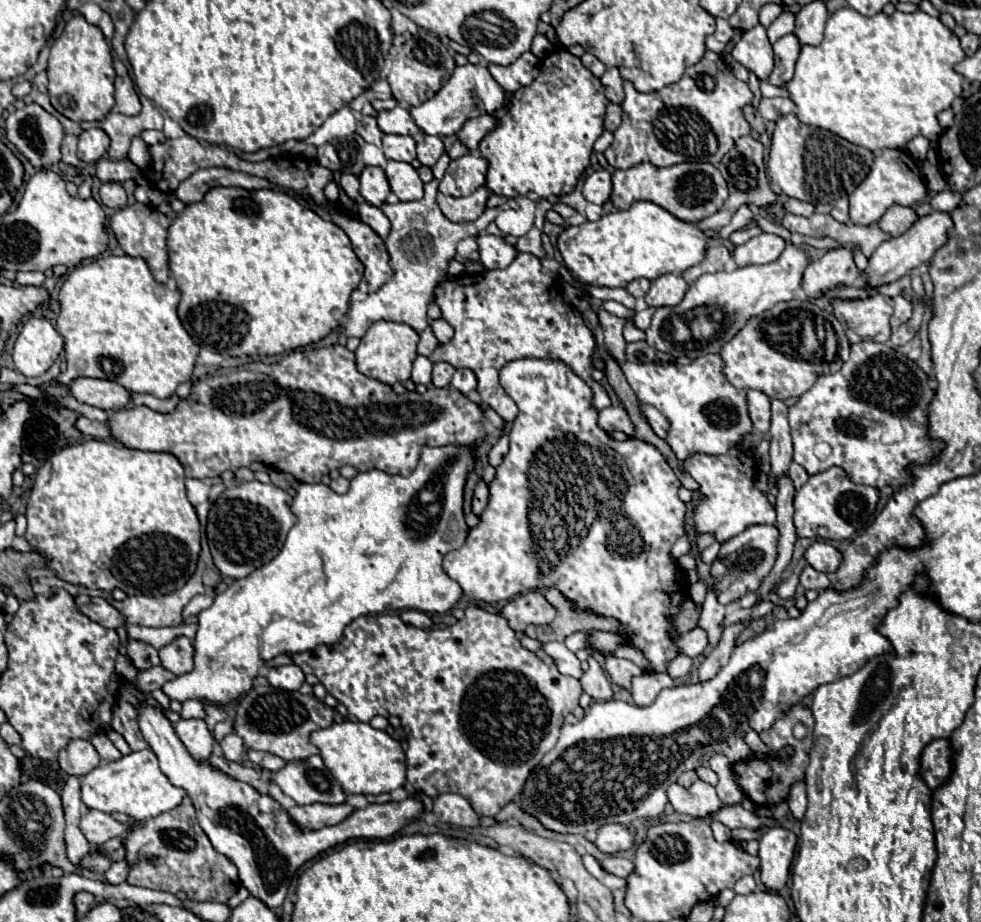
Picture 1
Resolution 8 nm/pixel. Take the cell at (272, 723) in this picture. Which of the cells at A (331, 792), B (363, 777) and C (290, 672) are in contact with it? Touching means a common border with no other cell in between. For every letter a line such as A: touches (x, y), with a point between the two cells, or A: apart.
A: touches (303, 758)
B: touches (317, 730)
C: touches (276, 687)

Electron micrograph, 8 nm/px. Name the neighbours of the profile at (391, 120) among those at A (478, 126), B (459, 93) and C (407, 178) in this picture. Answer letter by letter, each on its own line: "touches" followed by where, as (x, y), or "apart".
A: apart
B: touches (413, 120)
C: apart

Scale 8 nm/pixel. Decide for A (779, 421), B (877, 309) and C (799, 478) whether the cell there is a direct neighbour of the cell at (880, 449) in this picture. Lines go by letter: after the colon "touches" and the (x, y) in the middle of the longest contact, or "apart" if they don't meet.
A: touches (790, 434)
B: touches (870, 340)
C: touches (802, 466)

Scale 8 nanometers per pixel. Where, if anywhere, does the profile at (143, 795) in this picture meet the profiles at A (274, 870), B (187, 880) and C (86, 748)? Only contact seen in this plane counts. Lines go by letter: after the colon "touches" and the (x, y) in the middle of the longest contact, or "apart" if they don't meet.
A: touches (164, 772)
B: touches (164, 812)
C: touches (91, 770)

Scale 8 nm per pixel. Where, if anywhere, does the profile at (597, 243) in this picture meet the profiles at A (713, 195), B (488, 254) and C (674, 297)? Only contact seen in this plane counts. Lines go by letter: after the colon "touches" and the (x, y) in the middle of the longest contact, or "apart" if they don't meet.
A: touches (662, 208)
B: apart
C: touches (666, 274)

